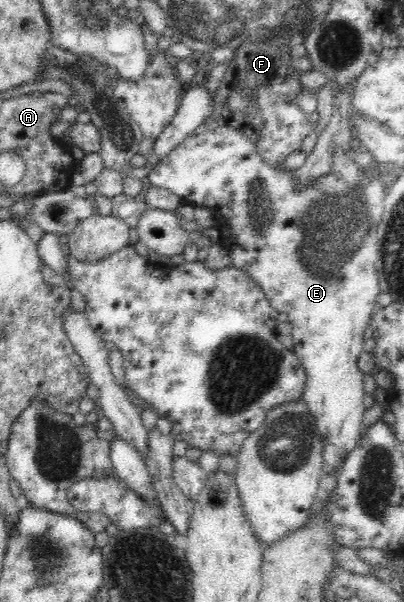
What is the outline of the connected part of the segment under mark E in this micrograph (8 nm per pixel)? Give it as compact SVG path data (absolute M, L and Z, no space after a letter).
M208 116L203 120L200 126L197 126L186 138L185 141L174 148L169 155L161 161L155 168L148 174L148 178L151 185L158 186L159 188L166 188L173 192L181 199L185 199L195 205L206 206L213 211L213 216L216 220L216 225L223 229L228 230L225 235L222 235L218 240L223 248L228 250L228 254L231 257L231 266L239 268L247 273L259 287L263 289L265 297L269 299L269 304L272 308L281 314L281 318L287 320L292 326L292 341L294 342L294 353L299 358L301 367L306 371L306 381L304 382L305 388L302 399L308 406L308 409L313 413L316 418L316 425L318 431L321 433L323 441L323 466L322 474L327 472L335 472L337 468L341 469L345 460L345 457L357 446L358 440L362 437L361 421L363 420L363 412L365 412L365 406L363 405L363 381L364 373L358 367L359 355L363 352L363 334L365 328L370 324L372 314L377 310L376 304L377 296L381 292L380 284L378 281L378 272L376 269L377 252L374 251L377 244L376 241L376 229L379 227L379 223L382 219L384 211L383 201L386 195L387 186L381 180L381 174L370 169L370 166L362 169L364 178L359 184L351 184L346 187L343 181L337 178L332 172L326 175L320 176L309 186L300 186L296 182L295 172L285 170L277 165L271 165L267 161L263 160L263 157L256 151L256 144L253 143L245 134L242 134L239 130L229 128L226 126L216 125L212 116Z

